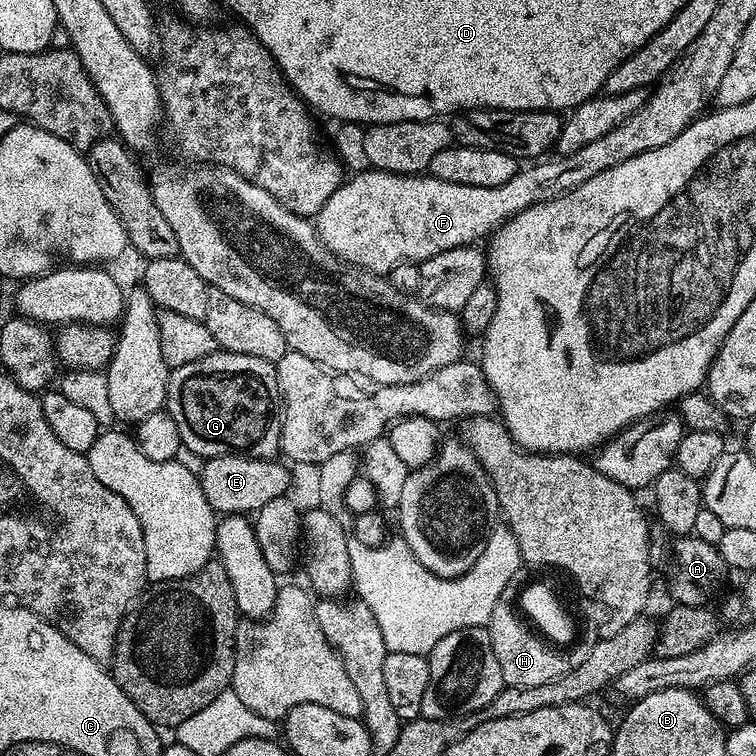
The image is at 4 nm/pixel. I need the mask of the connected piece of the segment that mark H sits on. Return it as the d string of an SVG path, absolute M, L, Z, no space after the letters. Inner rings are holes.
M511 591L504 592L502 598L494 606L494 614L488 619L486 625L490 634L490 646L494 646L498 666L502 666L502 678L505 685L510 688L521 688L554 682L554 678L568 672L566 658L556 656L556 651L546 648L541 643L541 639L528 626L522 624L513 600Z

